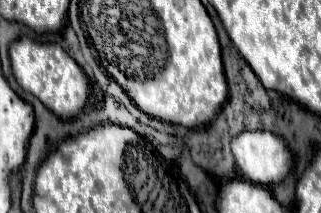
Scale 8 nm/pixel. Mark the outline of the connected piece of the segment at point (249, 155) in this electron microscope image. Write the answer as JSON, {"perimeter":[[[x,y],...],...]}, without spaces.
{"perimeter":[[[245,130],[233,138],[231,146],[233,146],[233,154],[241,176],[253,184],[261,184],[261,186],[279,184],[285,180],[285,176],[295,164],[295,156],[289,150],[287,140],[269,130]]]}

